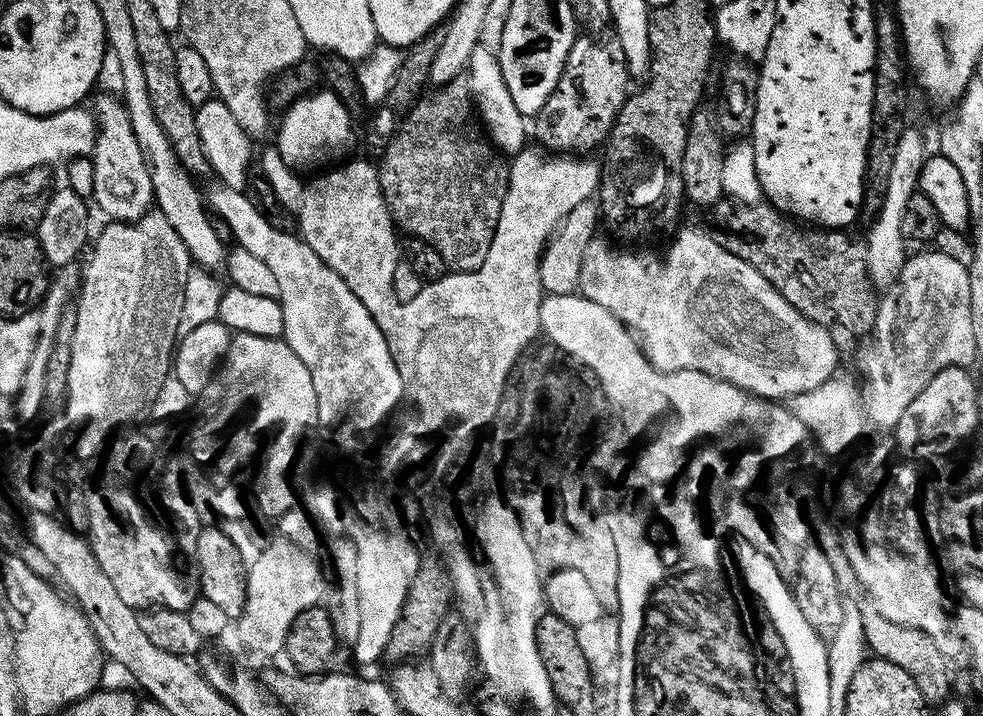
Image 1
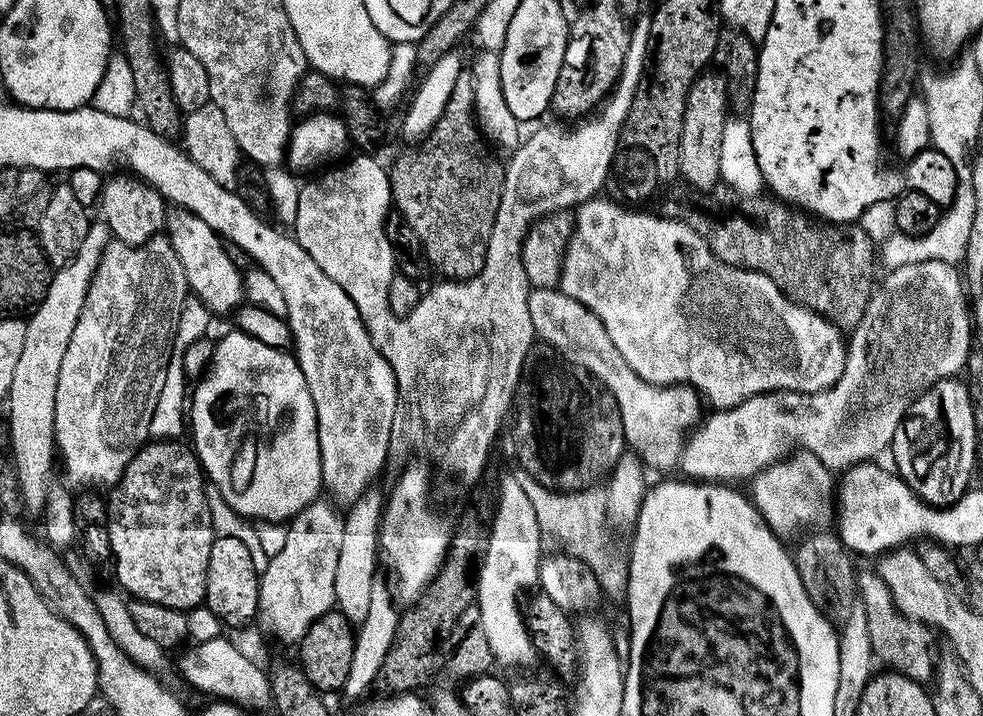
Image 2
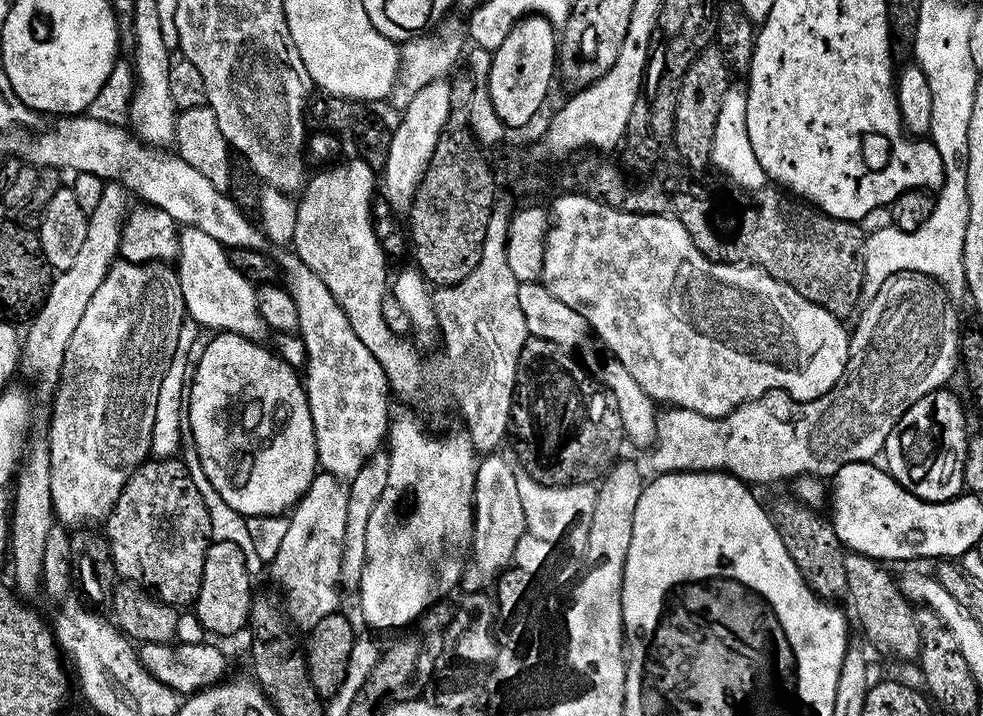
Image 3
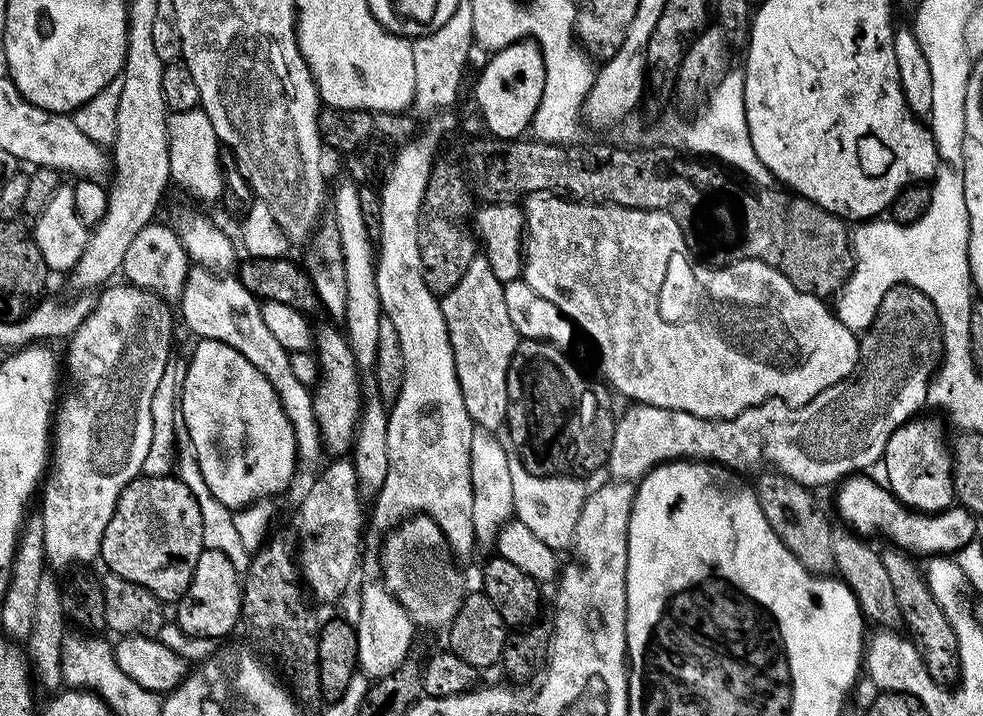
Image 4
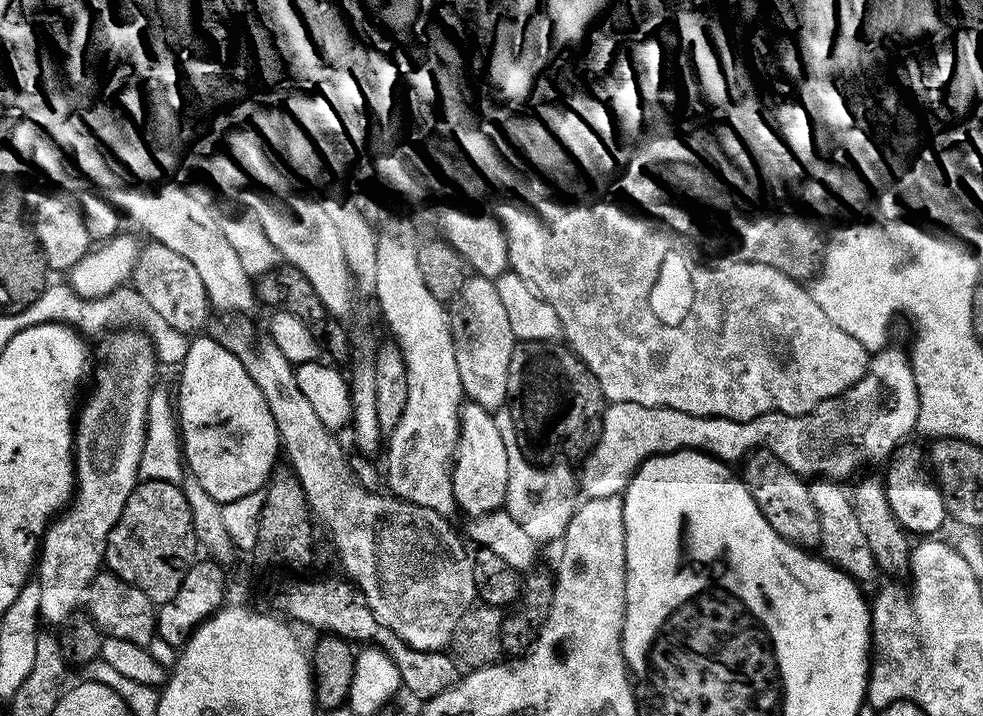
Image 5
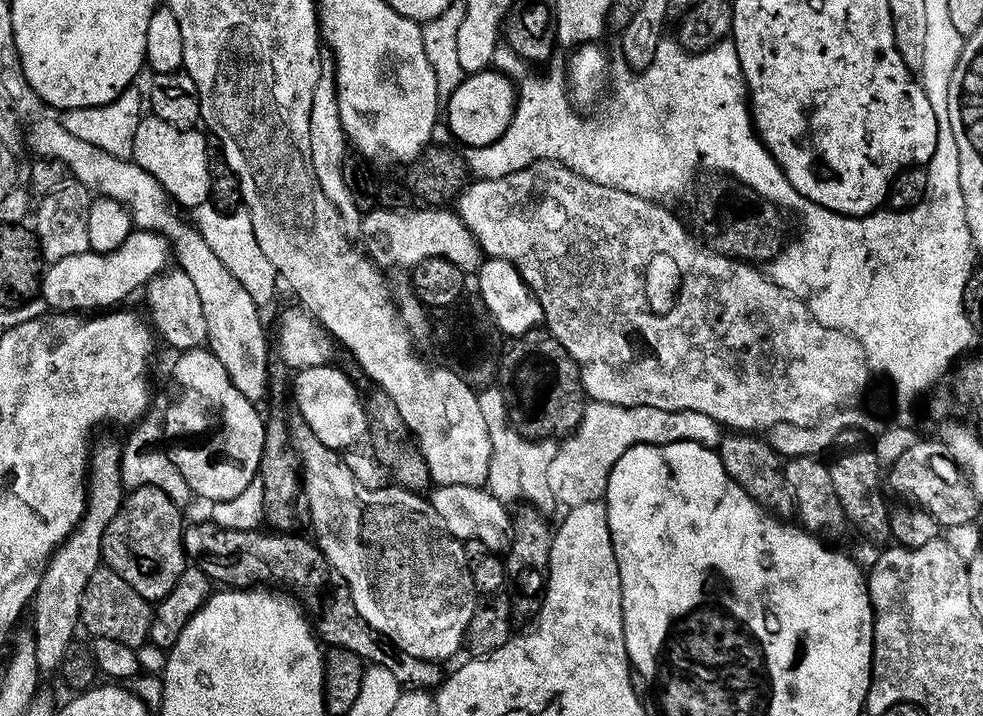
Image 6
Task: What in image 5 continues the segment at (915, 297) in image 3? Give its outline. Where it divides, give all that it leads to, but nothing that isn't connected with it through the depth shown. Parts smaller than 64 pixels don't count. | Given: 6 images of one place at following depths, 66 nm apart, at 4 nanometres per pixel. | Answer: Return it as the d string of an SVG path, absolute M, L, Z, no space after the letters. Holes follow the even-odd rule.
M885 346L875 353L869 359L868 369L866 374L861 380L854 386L850 386L840 396L834 398L826 398L816 407L812 412L808 412L805 416L787 416L781 412L768 412L764 416L759 416L753 420L727 420L721 416L695 416L694 414L686 414L682 410L674 410L673 408L651 408L650 406L642 406L638 402L618 402L617 404L609 403L604 409L604 416L601 420L600 437L596 441L595 447L592 451L583 459L584 464L580 472L580 488L583 492L582 496L587 499L604 498L617 496L623 493L624 489L628 487L628 483L632 481L632 476L636 473L637 468L644 463L645 460L649 460L651 456L663 456L665 452L682 452L685 450L691 450L694 452L706 452L709 457L717 460L723 460L725 462L743 461L745 455L757 448L768 448L779 458L782 462L786 462L786 466L790 466L790 470L794 470L802 477L805 478L844 478L840 476L848 476L855 468L860 468L863 464L868 464L871 460L881 460L881 462L887 461L891 453L895 452L898 445L901 442L907 441L911 432L914 432L916 428L916 419L918 418L918 410L920 409L920 403L918 402L918 390L916 389L916 383L914 382L914 374L912 373L912 361L909 353L904 352L900 348L892 348L893 346Z

